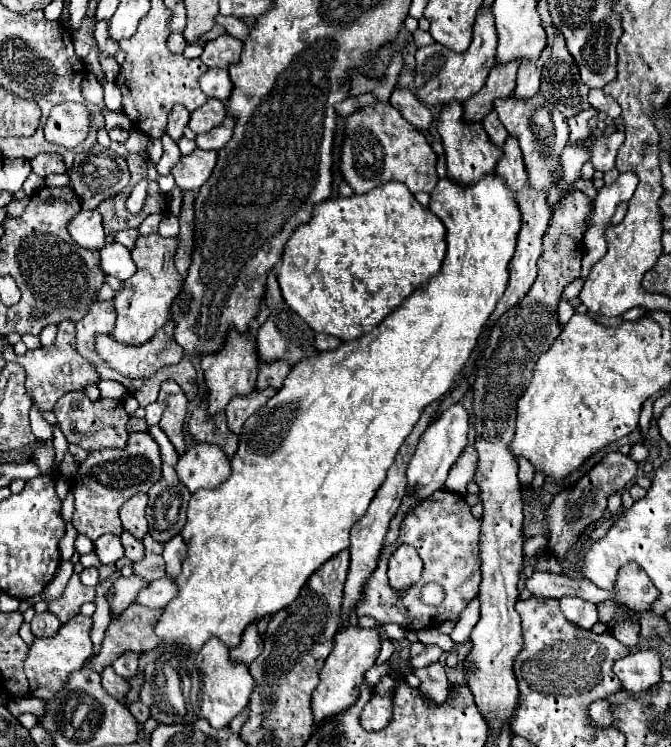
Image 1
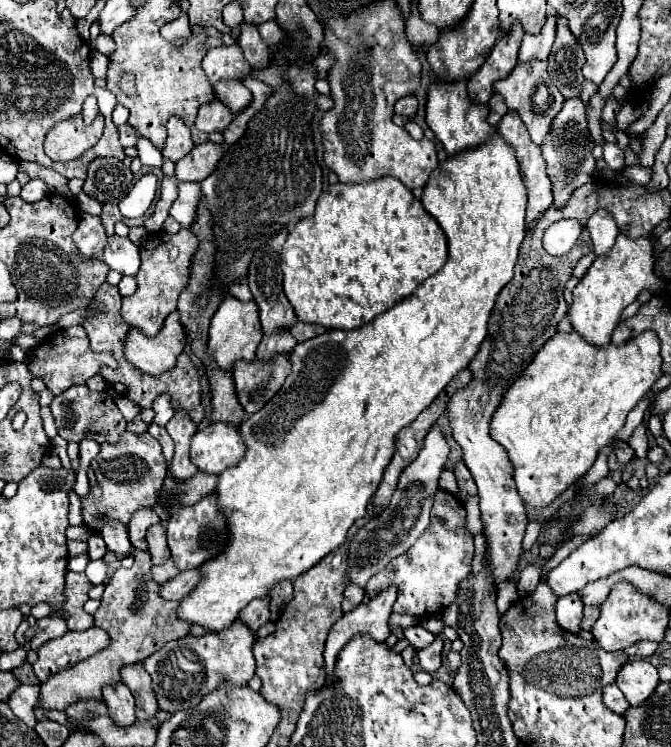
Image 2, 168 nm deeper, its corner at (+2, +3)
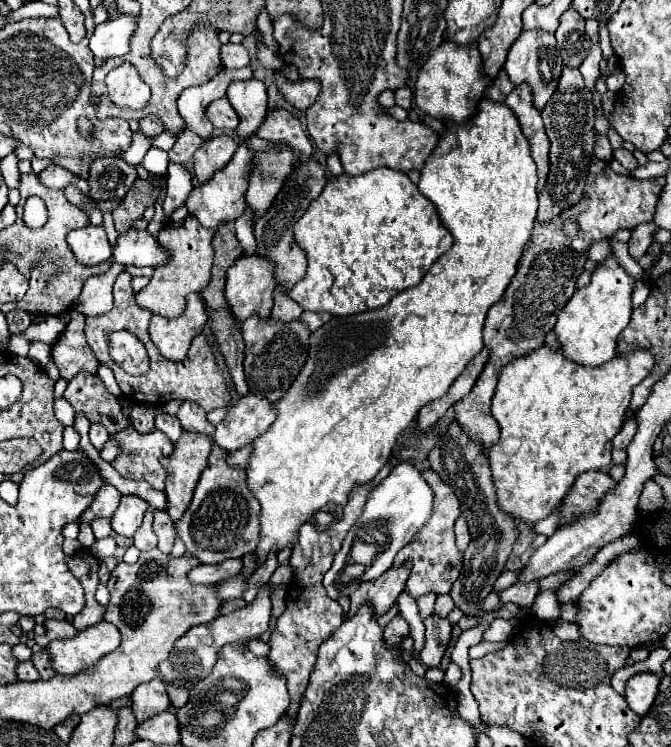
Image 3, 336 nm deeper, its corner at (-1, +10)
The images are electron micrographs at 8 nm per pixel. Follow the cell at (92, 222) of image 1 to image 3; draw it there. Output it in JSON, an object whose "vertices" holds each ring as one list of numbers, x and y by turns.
{"vertices":[[87,225,67,235,67,243,73,249,77,261,83,265,99,265,111,259,111,245,103,225]]}

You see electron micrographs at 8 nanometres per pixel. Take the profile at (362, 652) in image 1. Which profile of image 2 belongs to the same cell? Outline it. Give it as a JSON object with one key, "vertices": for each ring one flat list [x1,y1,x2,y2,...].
{"vertices":[[390,586,378,596,358,604,352,612,346,612,332,628,326,640,326,650,324,650,324,660,326,660,326,674,330,682,330,672,334,670,334,660,338,652,344,648,348,640,352,640,358,634,368,634,374,640,386,640,390,634,388,628,388,618,392,614,392,604,396,600,398,588]]}

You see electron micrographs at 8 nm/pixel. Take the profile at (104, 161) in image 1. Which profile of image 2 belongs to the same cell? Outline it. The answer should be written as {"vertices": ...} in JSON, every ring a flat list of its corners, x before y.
{"vertices":[[98,158,88,168,88,178,84,182,84,192,90,198,106,204,122,198,132,188,132,172,124,162,114,158]]}

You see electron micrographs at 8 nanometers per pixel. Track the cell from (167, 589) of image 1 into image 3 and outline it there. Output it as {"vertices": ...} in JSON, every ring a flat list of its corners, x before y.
{"vertices":[[229,559,221,561,217,565,197,565,189,571,189,581,193,583,219,583,227,577,233,577,243,567,241,559]]}

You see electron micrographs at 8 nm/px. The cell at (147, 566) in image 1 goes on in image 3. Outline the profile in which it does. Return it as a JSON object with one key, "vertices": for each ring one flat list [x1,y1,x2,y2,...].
{"vertices":[[153,511,155,513,155,521,153,521,153,531,159,537,159,545,157,549,161,549,163,553,171,553,171,547,177,539,177,533,173,529,173,521,169,517,167,511]]}

